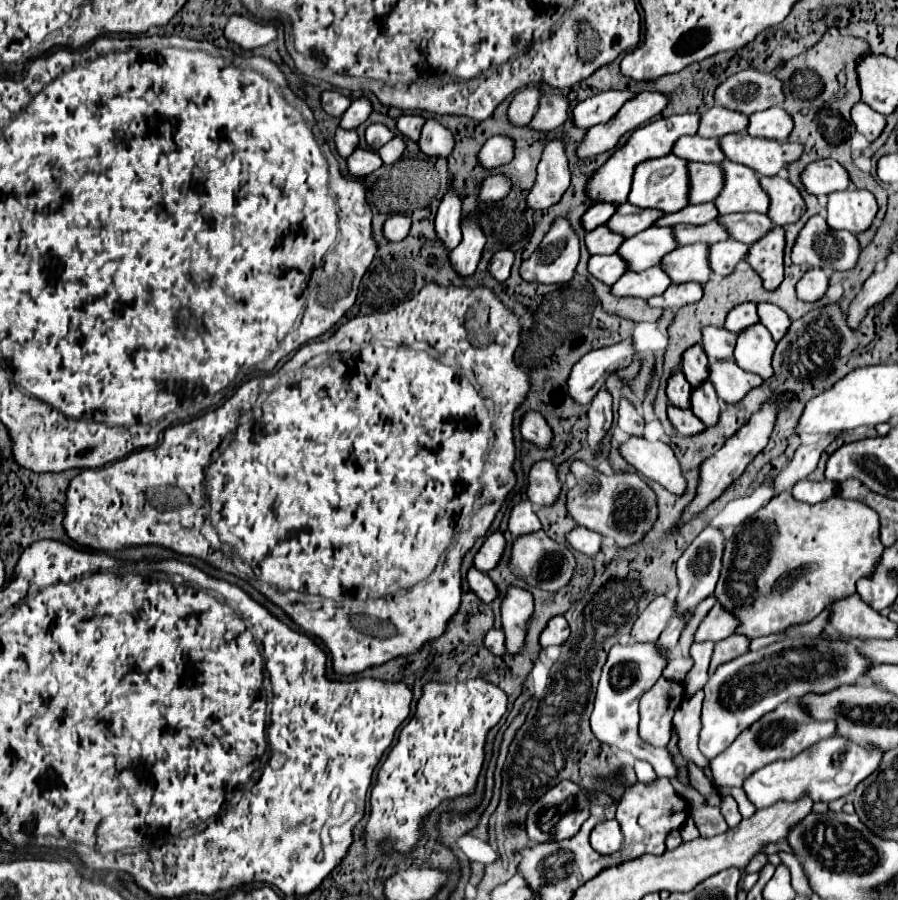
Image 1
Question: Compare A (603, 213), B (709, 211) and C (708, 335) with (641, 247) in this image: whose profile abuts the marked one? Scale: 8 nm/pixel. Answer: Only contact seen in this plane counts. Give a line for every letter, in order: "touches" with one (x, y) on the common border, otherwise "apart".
A: apart
B: touches (663, 225)
C: apart

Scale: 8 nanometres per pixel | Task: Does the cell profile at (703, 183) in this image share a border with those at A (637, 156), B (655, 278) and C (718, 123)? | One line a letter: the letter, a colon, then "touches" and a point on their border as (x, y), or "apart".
A: apart
B: apart
C: apart

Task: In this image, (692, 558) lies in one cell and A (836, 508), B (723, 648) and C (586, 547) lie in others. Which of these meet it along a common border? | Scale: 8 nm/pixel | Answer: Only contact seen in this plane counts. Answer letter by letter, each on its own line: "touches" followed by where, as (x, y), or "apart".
A: touches (720, 566)
B: apart
C: apart

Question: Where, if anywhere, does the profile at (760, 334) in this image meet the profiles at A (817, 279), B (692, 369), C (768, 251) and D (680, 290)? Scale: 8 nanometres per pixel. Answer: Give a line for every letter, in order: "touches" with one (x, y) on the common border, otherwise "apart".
A: apart
B: apart
C: apart
D: apart

